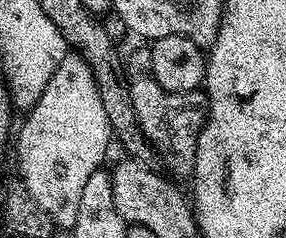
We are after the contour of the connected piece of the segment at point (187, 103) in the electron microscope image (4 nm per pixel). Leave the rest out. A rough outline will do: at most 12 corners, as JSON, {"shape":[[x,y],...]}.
{"shape":[[132,78],[133,113],[172,176],[194,176],[206,90]]}

